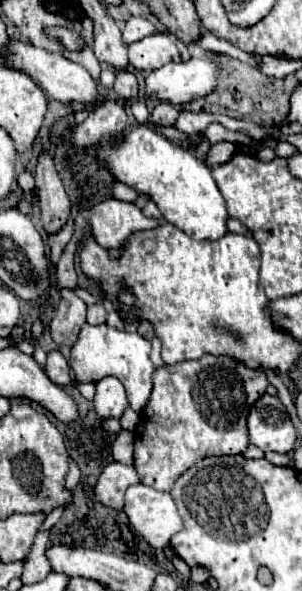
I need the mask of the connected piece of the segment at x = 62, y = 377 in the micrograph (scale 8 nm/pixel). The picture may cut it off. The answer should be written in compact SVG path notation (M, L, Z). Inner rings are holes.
M58 350L48 352L48 362L46 362L44 370L46 370L48 378L54 384L58 384L58 386L68 386L72 382L72 378L70 378L70 366L68 366L66 358Z

